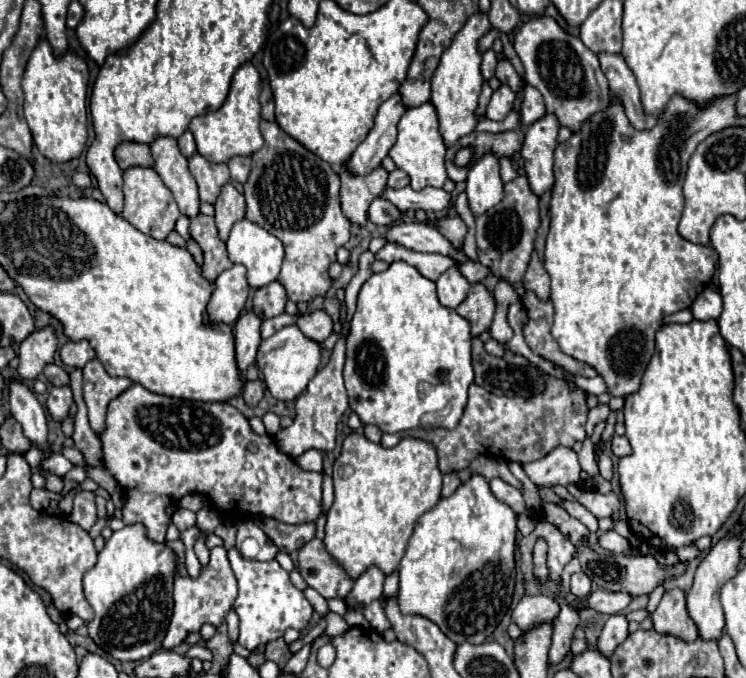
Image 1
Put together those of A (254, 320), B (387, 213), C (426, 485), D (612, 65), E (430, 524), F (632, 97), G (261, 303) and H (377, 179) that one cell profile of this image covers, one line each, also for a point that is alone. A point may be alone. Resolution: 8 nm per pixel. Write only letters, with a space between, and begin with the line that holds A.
A
B
C
D F
E
G
H

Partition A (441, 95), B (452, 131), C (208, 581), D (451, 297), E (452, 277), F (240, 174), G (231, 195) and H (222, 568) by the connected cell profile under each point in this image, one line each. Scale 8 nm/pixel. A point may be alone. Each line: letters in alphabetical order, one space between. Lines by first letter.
A B
C H
D E
F
G

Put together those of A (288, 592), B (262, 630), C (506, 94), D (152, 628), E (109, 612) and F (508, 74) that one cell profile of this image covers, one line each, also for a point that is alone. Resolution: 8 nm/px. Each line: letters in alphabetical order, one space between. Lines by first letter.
A B
C
D E
F

